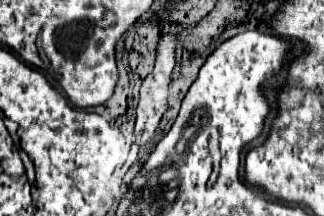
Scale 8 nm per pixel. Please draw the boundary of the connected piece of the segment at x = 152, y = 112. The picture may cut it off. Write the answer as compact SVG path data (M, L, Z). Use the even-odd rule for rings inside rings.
M167 34L157 46L155 70L143 80L141 100L137 106L137 124L135 124L135 142L145 144L153 138L163 112L167 110L167 88L171 82L171 72L175 66L175 44L179 36Z

